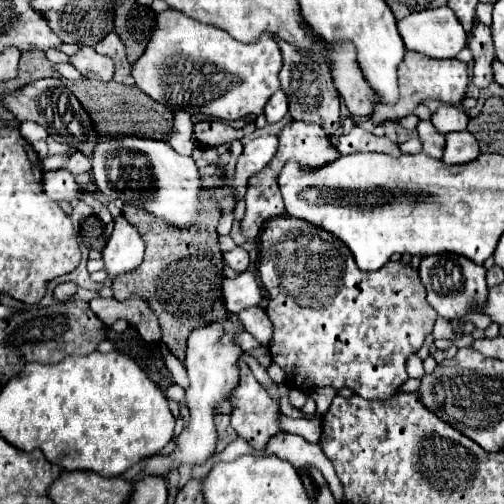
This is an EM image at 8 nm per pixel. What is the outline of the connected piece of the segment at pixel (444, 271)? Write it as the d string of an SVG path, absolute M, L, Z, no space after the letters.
M457 254L427 256L421 260L419 274L421 274L421 282L427 290L427 302L435 308L435 312L441 318L445 318L449 322L461 320L469 312L481 312L481 308L485 306L485 300L487 300L485 274L487 274L487 270L463 256L457 256Z

